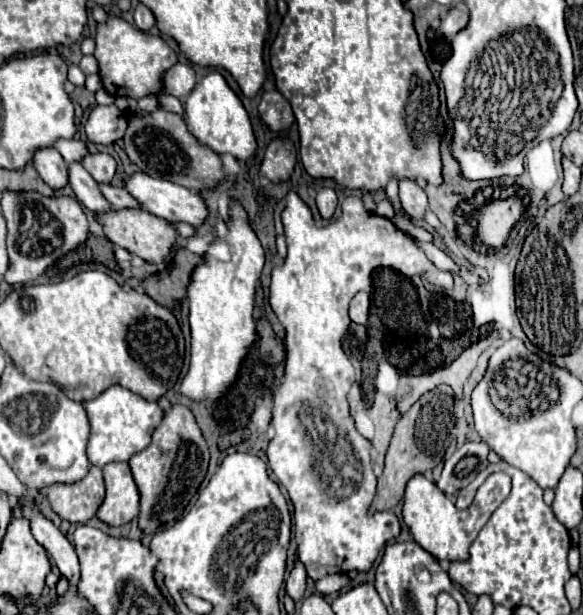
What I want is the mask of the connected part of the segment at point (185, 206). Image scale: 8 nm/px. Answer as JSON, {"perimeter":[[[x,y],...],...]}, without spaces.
{"perimeter":[[[132,173],[124,179],[124,189],[142,205],[142,209],[146,209],[148,213],[156,215],[156,217],[162,217],[170,223],[176,223],[176,221],[184,221],[184,223],[190,223],[192,227],[198,227],[204,223],[208,211],[206,211],[206,205],[204,201],[200,199],[198,193],[190,191],[190,189],[184,189],[182,185],[176,185],[172,181],[160,181],[160,179],[154,179],[154,177],[148,177],[146,173]]]}

